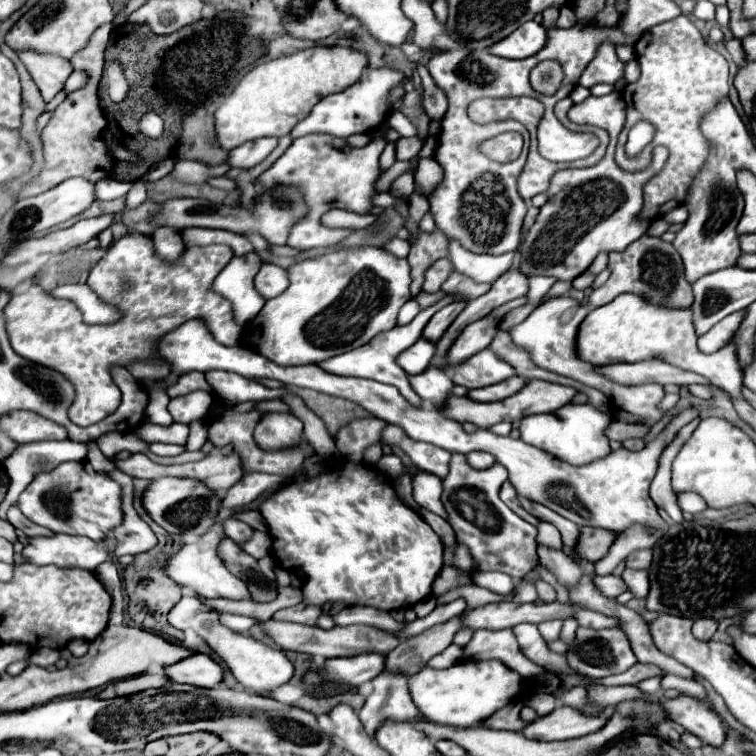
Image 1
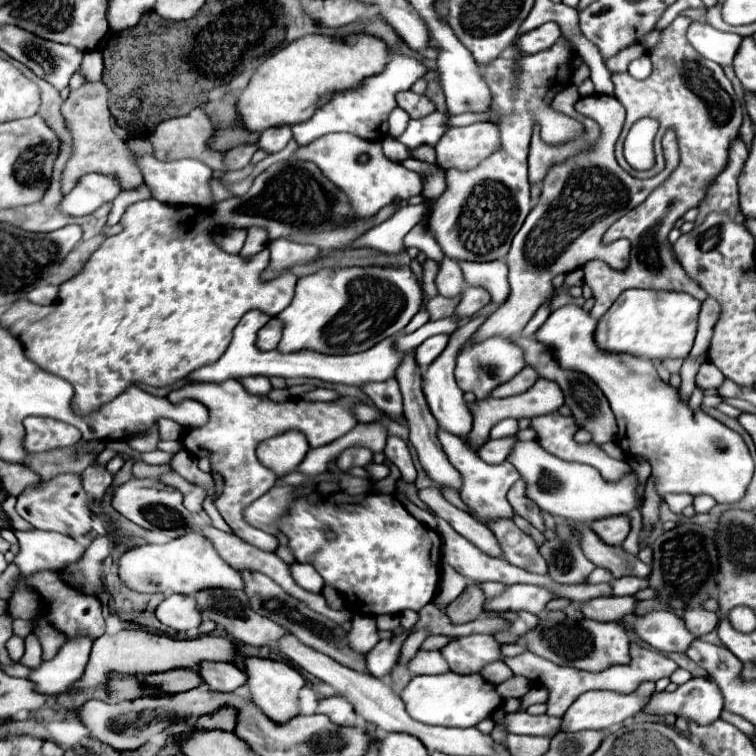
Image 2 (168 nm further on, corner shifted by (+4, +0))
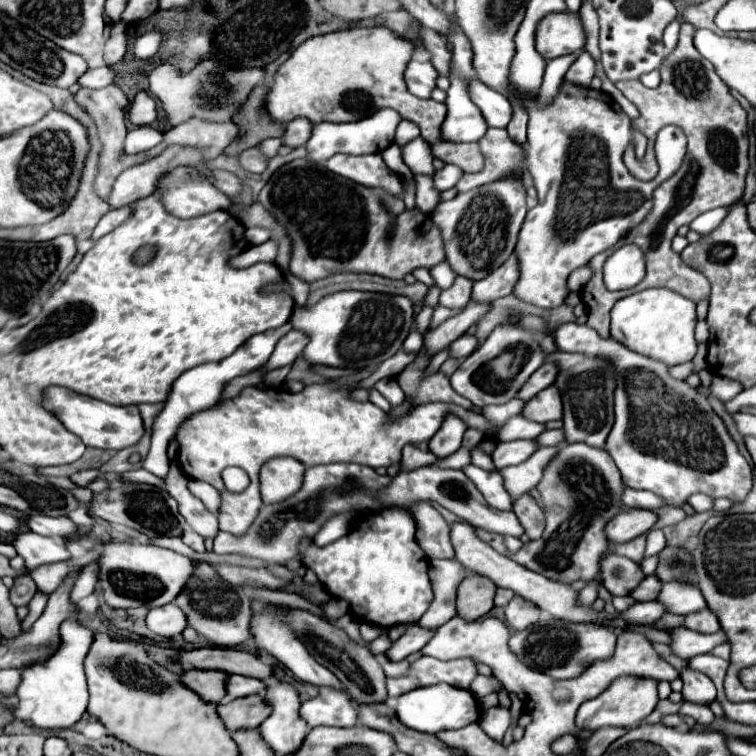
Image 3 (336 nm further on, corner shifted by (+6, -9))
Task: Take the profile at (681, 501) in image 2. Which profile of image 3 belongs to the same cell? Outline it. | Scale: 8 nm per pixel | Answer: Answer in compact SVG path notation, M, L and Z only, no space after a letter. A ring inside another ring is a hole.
M696 494L688 502L692 504L692 508L696 512L706 512L706 510L712 510L712 506L714 506L714 500L712 498L706 498L704 494Z

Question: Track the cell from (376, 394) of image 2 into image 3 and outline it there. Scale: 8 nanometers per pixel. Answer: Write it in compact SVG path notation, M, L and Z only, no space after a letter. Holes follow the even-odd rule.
M390 378L378 380L374 388L376 388L380 394L384 394L384 398L386 398L392 406L404 402L404 392L402 392L402 388L398 386L398 382L396 382L394 378L392 378L392 380L390 380Z

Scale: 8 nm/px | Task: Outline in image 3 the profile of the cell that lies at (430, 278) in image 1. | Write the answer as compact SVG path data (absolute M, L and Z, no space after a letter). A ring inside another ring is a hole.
M458 276L452 288L442 290L442 294L440 294L440 304L446 306L446 308L458 308L458 310L462 310L462 308L470 302L472 284L474 284L472 280L464 278L464 276Z

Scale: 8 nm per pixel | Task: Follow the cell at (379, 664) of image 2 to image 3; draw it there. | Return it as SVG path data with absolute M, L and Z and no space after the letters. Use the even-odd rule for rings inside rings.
M412 624L406 630L406 634L400 640L396 640L386 654L388 654L388 658L392 662L404 660L408 654L422 650L422 646L426 646L426 642L430 642L432 636L434 636L434 630L426 630L426 628L418 626L418 624Z

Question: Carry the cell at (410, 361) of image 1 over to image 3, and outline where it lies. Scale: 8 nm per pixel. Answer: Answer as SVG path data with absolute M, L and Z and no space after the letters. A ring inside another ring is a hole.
M464 334L464 336L460 336L458 340L454 340L454 342L450 344L450 354L452 354L454 358L466 358L466 356L470 356L470 354L476 350L476 346L478 346L476 336Z

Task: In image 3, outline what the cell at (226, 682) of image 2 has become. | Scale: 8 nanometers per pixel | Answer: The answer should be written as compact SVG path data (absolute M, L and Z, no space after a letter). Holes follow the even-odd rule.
M230 676L226 682L226 692L230 698L242 698L250 694L262 694L266 690L266 684L262 680L254 680L248 676Z

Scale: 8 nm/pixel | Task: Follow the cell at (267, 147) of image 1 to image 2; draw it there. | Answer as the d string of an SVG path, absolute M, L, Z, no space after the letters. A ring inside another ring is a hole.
M272 127L272 129L266 129L260 133L260 139L256 145L258 145L258 149L262 149L266 153L278 153L280 149L286 147L290 137L292 137L290 127Z

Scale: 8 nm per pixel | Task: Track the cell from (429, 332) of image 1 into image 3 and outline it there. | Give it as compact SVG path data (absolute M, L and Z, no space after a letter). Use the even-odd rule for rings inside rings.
M512 254L490 276L474 282L472 298L478 302L492 302L496 298L512 294L516 282L518 282L518 258L516 258L516 254Z

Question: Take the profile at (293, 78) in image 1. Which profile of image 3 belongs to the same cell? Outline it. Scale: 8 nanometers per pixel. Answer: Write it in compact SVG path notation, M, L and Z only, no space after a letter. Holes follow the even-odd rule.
M348 28L322 36L314 36L300 44L292 56L276 72L270 92L266 96L266 110L278 122L290 122L298 116L318 122L352 122L360 120L372 110L392 108L404 120L418 124L422 138L432 146L432 154L442 162L460 166L466 172L478 172L484 166L482 152L478 156L478 144L454 144L446 142L440 134L440 126L446 118L446 106L434 100L420 100L406 90L404 70L414 54L414 42L398 36L390 28Z

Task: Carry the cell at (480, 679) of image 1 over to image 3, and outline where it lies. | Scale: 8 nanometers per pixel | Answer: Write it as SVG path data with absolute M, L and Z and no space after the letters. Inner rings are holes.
M450 684L424 686L424 688L416 688L416 690L410 690L410 692L402 694L398 698L398 704L396 704L396 714L398 714L398 720L404 726L414 728L418 732L428 732L428 734L436 734L440 730L456 730L456 728L468 726L468 724L476 722L478 716L480 716L478 702L476 702L474 694L468 692L468 690L454 688Z

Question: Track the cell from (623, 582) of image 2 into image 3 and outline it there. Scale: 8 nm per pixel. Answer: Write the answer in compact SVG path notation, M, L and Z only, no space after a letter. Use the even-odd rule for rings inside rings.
M652 574L652 576L646 576L646 578L640 582L640 586L632 590L630 596L632 596L636 602L656 600L658 594L660 594L660 588L662 588L662 582L658 582L656 574Z

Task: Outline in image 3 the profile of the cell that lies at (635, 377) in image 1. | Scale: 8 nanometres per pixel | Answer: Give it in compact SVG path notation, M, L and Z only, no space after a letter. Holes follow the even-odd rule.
M714 376L714 386L712 386L712 396L720 398L722 402L732 400L736 394L740 394L744 390L744 386L736 380L730 378L722 378L722 376Z

